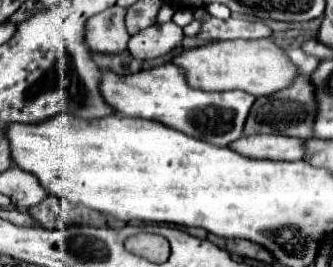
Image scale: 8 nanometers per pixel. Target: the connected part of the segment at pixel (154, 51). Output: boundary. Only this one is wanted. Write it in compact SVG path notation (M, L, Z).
M173 21L163 23L163 25L155 23L153 27L143 29L137 35L131 37L131 41L129 41L129 53L135 59L149 61L149 59L165 57L177 45L181 45L181 41L183 41L183 31Z

